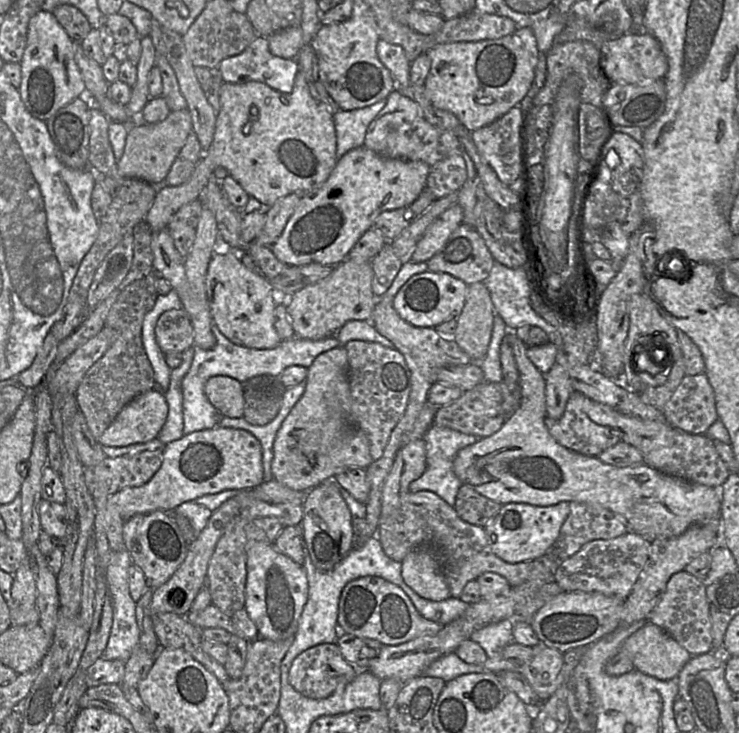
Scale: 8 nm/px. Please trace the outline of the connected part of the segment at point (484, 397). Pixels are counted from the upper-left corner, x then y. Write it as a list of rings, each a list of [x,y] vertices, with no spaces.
[[[483,382],[473,389],[463,392],[456,401],[439,407],[436,411],[433,425],[474,435],[478,438],[485,438],[499,431],[505,421],[501,383]]]

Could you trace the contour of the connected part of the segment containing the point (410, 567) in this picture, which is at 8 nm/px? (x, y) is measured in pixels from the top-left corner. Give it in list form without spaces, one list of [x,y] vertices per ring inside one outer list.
[[[423,550],[405,556],[401,574],[404,582],[424,599],[442,601],[451,597],[440,562]]]

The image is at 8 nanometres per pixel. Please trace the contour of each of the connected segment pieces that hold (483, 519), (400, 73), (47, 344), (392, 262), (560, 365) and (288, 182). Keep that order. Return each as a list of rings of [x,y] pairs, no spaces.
[[[462,484],[456,495],[454,508],[465,522],[485,527],[499,512],[501,505],[477,493],[470,485]]]
[[[379,40],[376,51],[379,60],[391,73],[394,80],[394,90],[412,99],[410,62],[403,48],[384,40]]]
[[[49,332],[32,364],[16,377],[21,387],[35,390],[42,383],[55,358],[58,344],[59,341],[52,332]]]
[[[390,241],[371,259],[373,269],[372,292],[376,298],[384,295],[392,285],[395,277],[406,259],[398,257]]]
[[[558,349],[555,363],[545,374],[546,417],[553,420],[560,419],[571,393],[567,356],[562,349]]]
[[[299,70],[290,93],[281,93],[258,81],[223,82],[219,90],[220,108],[216,113],[212,143],[197,163],[190,178],[178,186],[166,186],[156,193],[145,221],[153,231],[167,228],[172,216],[185,204],[198,199],[213,171],[223,167],[249,194],[270,207],[276,200],[291,193],[305,194],[326,181],[337,163],[336,132],[333,114],[321,101],[312,97],[309,86]]]

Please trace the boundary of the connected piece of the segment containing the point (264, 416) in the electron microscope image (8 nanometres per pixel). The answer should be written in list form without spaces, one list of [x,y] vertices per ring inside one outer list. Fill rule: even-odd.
[[[261,375],[243,382],[243,418],[253,425],[271,422],[281,407],[286,387],[279,377]]]

